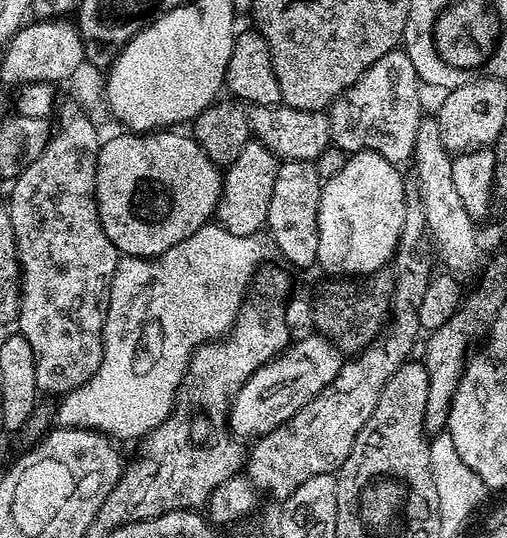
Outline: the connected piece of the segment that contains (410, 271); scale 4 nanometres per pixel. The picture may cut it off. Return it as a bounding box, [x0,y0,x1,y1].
[246,192,434,500]

